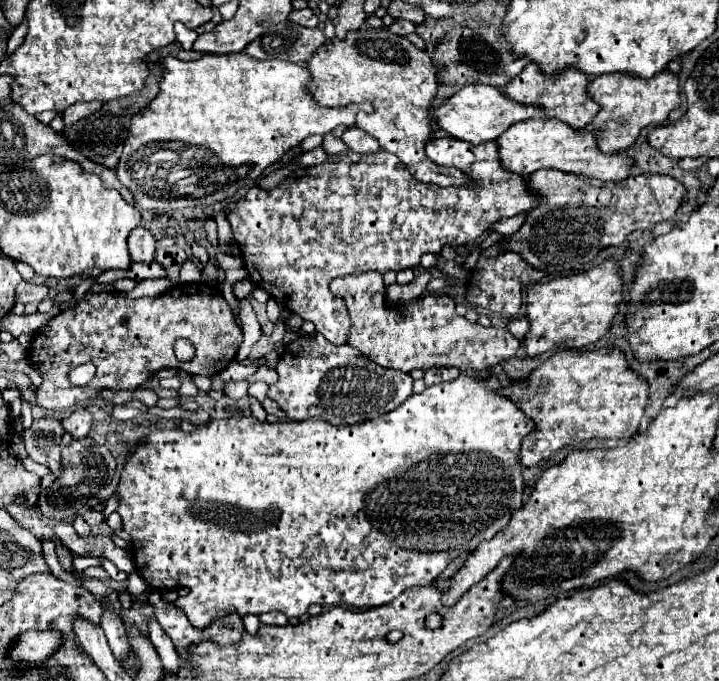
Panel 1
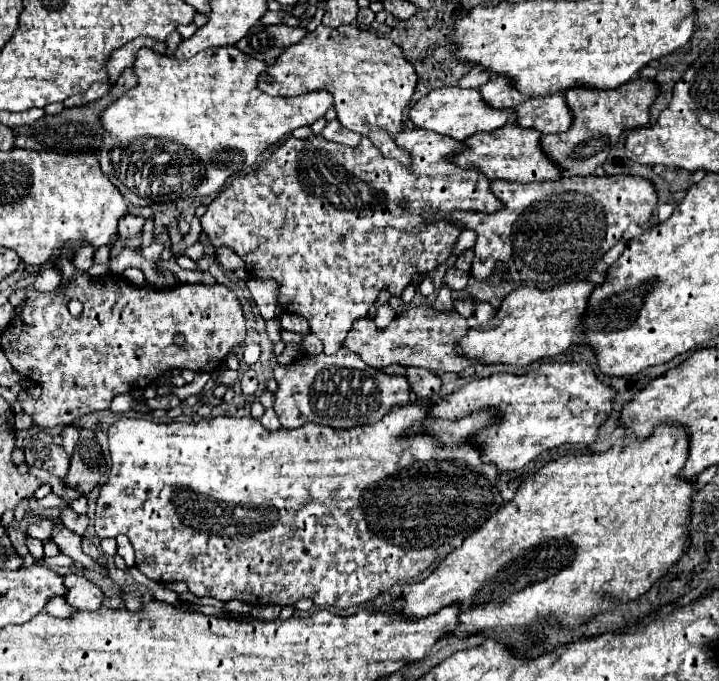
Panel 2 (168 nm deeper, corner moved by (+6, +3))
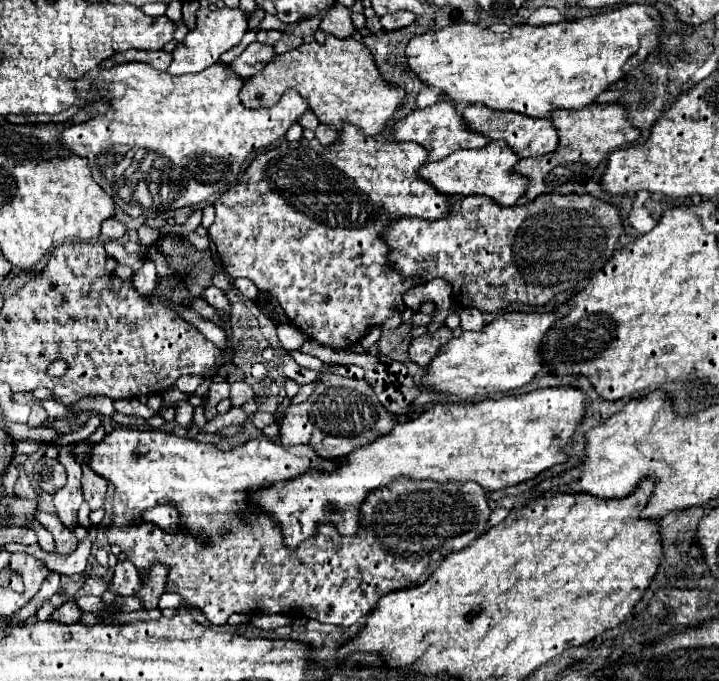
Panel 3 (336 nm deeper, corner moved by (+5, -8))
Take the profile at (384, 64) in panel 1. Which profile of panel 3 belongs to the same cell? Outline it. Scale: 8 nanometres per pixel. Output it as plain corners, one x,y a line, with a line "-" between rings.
328,36
324,44
316,40
310,44
302,44
296,50
288,50
286,54
276,56
266,64
262,74
252,76
244,82
240,90
240,100
246,108
262,108
274,106
286,90
296,88
302,98
310,102
310,108
316,112
322,124
334,126
342,132
344,124
354,124
364,130
368,136
378,136
384,132
388,120
398,112
406,92
402,88
394,88
382,80
374,58
364,48
362,42
354,38
336,38

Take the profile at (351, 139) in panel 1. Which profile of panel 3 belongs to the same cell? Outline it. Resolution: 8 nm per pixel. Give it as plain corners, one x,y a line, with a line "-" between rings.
320,124
320,126
316,128
316,138
318,138
318,142
320,142
322,146
330,146
330,144
334,144
334,140
338,138
338,132
336,132
336,128
330,128
330,126
326,126
326,124

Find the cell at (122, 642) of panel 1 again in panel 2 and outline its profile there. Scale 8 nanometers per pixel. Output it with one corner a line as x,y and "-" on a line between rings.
67,573
65,577
65,601
73,607
73,609
85,609
85,611
93,611
101,607
103,601
103,593
99,587
95,587
89,579
85,579
79,573

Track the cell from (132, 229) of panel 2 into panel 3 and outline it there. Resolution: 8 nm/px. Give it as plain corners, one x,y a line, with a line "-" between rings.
110,218
110,220
106,220
104,224
102,224
102,234
104,234
104,238
108,238
108,240
120,240
124,234
126,234
126,224
122,224
122,222
118,222
116,218

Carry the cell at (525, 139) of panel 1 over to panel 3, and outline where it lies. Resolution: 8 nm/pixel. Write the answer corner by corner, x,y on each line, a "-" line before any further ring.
494,140
484,148
478,150
456,150
448,158
440,162
428,162
420,168
420,176
430,182
436,190
450,194
450,196
470,196
470,194
484,194
494,198
502,206
514,206
526,194
526,176
518,176
514,172
514,164
518,156
502,144
502,140

